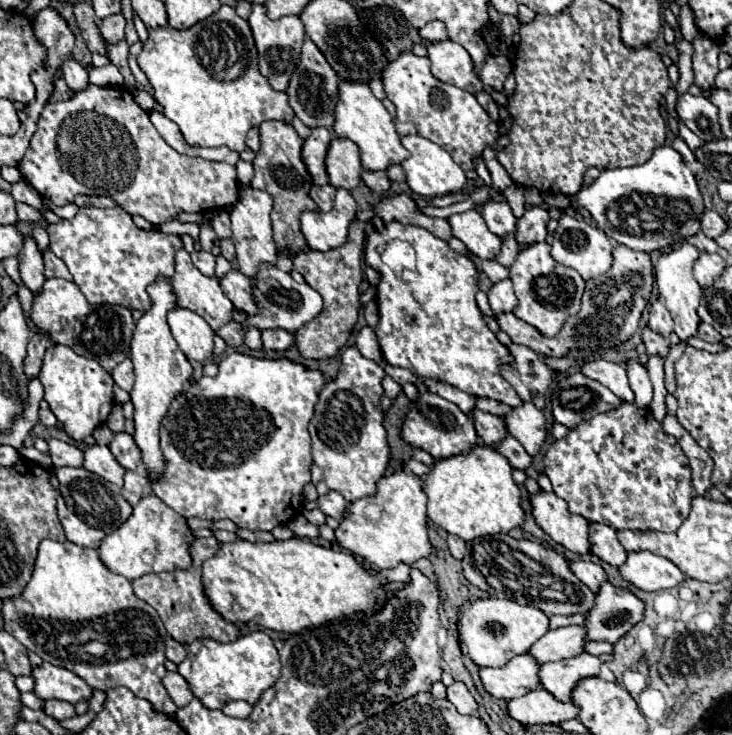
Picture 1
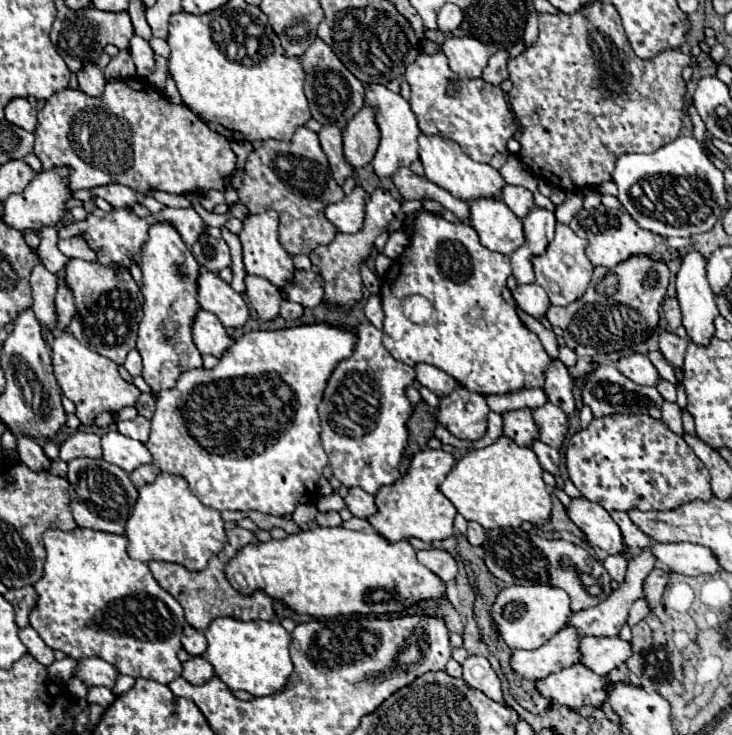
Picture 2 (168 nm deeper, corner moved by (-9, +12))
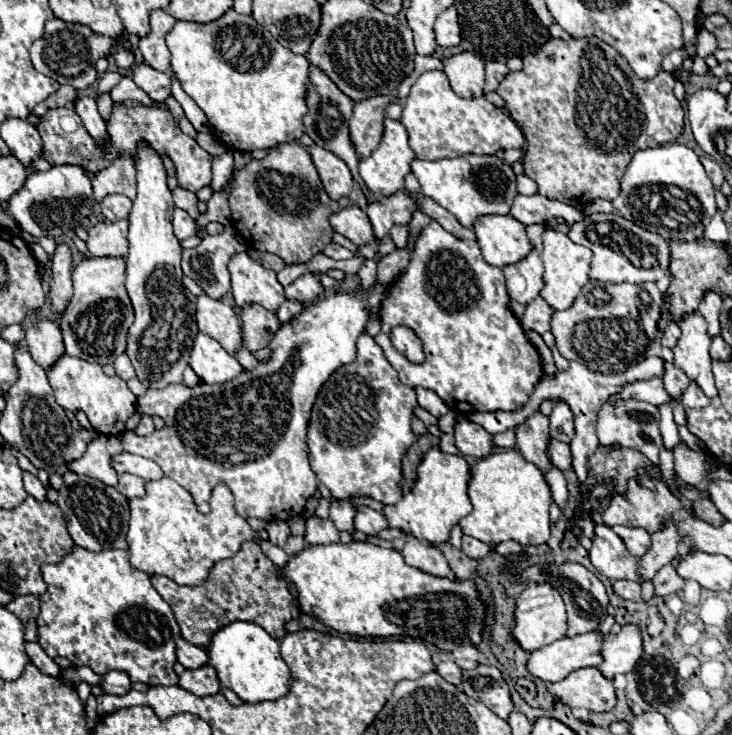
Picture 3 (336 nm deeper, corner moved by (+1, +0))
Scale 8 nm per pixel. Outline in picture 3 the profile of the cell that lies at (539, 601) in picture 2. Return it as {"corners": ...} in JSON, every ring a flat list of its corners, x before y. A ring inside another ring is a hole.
{"corners":[[538,584,526,588,516,600,516,626,514,626,516,642,524,650,534,652,542,646,560,640,564,634,566,634,566,606,558,588,552,584]]}

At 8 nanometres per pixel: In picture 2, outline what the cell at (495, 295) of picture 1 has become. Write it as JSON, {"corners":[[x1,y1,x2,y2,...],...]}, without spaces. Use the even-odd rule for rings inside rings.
{"corners":[[518,284,512,290,512,296,514,296,518,308,522,308,526,314,530,314,534,318,544,318,544,312,550,306,546,292,538,284]]}

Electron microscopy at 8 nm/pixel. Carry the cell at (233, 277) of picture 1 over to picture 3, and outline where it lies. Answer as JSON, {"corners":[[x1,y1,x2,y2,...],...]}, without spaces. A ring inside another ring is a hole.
{"corners":[[252,304,242,310,242,334,244,346,254,354,256,360,268,360,268,340,278,332,280,320,274,312]]}

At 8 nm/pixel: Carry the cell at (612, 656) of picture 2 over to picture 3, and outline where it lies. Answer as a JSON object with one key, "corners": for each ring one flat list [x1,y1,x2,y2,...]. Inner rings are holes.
{"corners":[[626,624,622,626,620,634,606,634,602,644,604,662,600,666,600,672,606,678,614,678,616,674,628,674,640,660,642,652,644,648,640,628,636,624]]}

